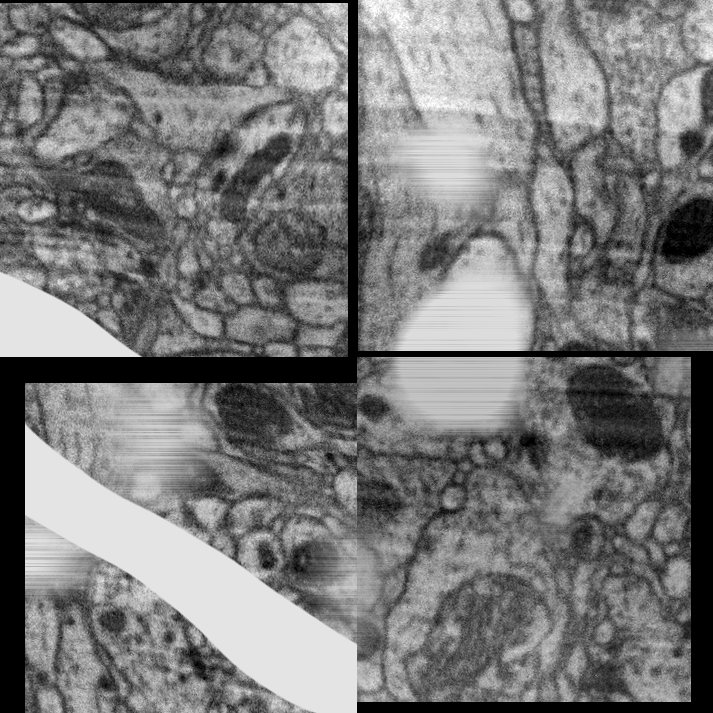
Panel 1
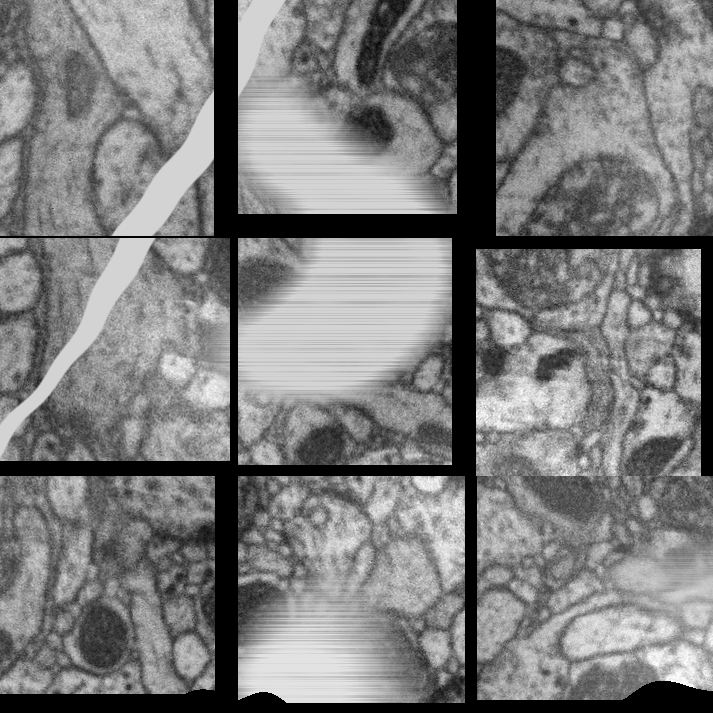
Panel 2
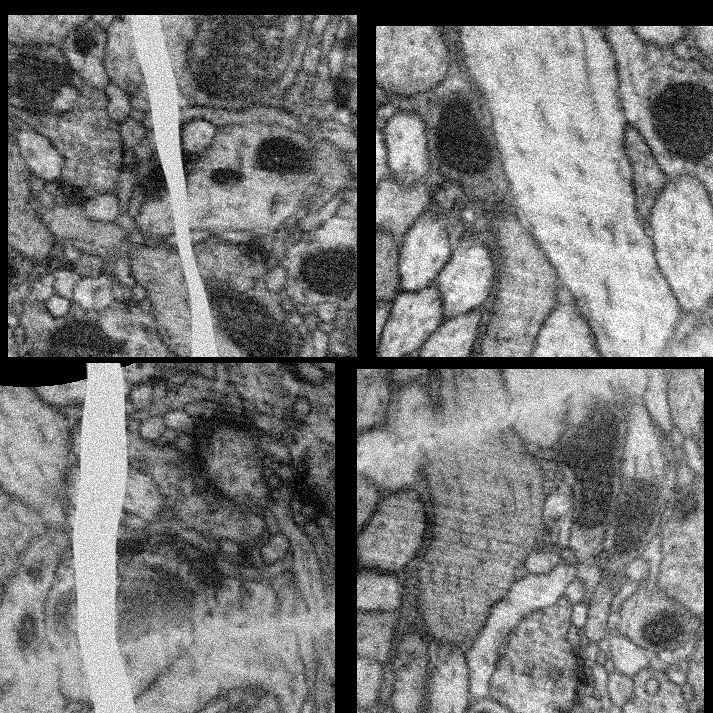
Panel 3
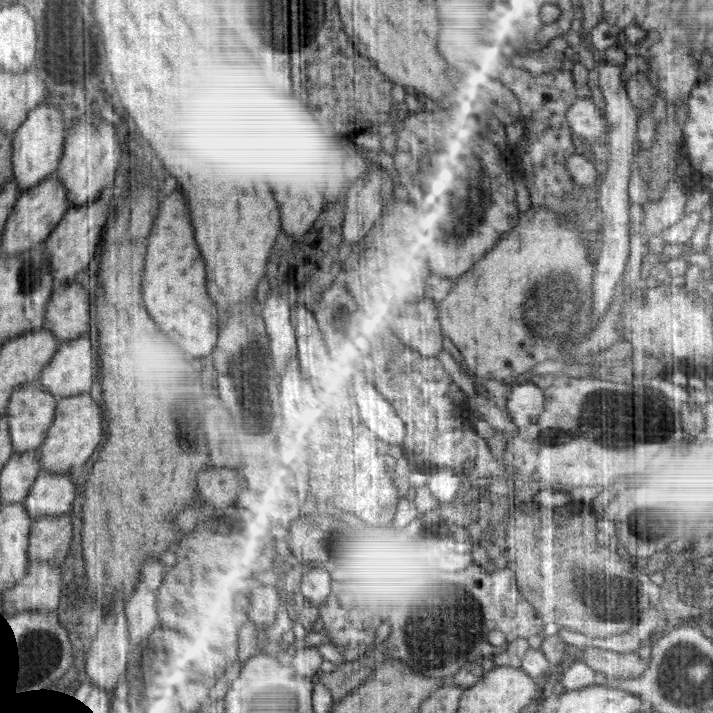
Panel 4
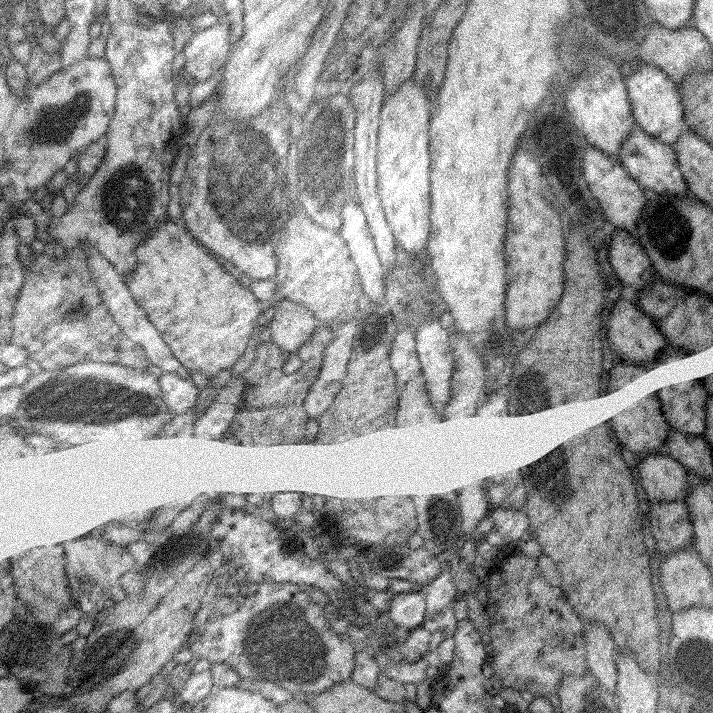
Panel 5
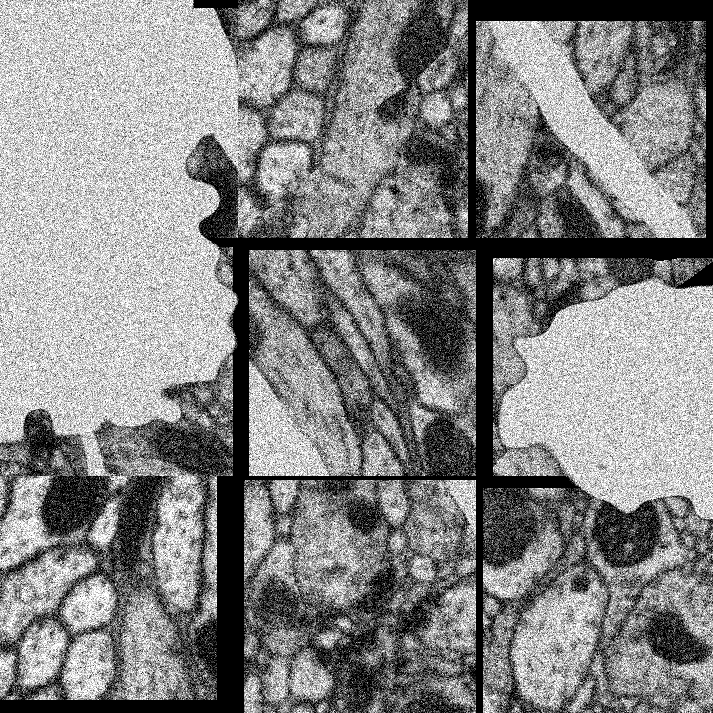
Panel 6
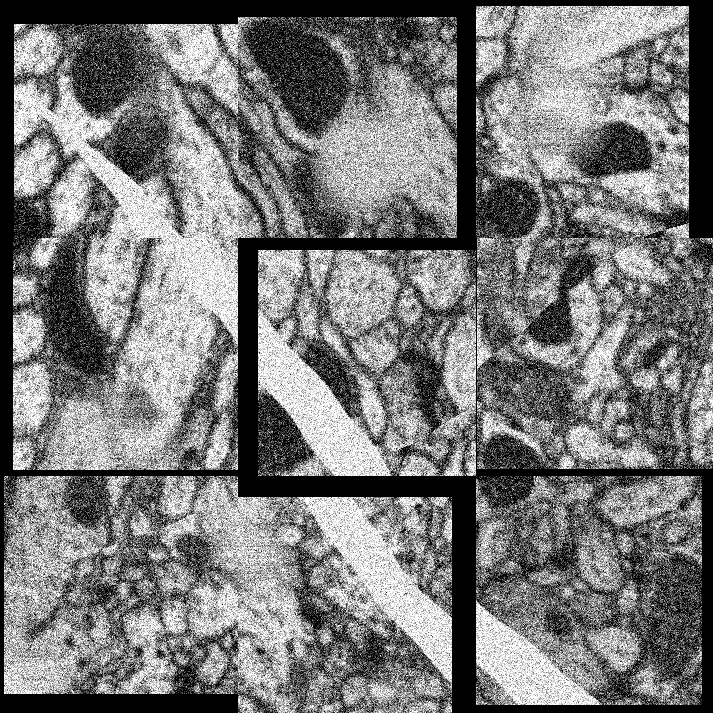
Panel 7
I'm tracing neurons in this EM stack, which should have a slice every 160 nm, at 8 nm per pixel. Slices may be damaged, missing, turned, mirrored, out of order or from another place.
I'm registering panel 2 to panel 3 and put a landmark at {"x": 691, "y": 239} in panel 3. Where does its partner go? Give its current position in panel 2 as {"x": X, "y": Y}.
{"x": 279, "y": 39}

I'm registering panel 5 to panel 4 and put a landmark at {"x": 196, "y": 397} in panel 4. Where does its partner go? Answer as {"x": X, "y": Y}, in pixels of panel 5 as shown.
{"x": 519, "y": 376}

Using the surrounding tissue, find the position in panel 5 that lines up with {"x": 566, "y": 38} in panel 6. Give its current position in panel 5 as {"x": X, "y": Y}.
{"x": 440, "y": 214}

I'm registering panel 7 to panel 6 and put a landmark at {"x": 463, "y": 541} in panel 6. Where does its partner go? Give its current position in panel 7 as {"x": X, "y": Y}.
{"x": 407, "y": 468}

